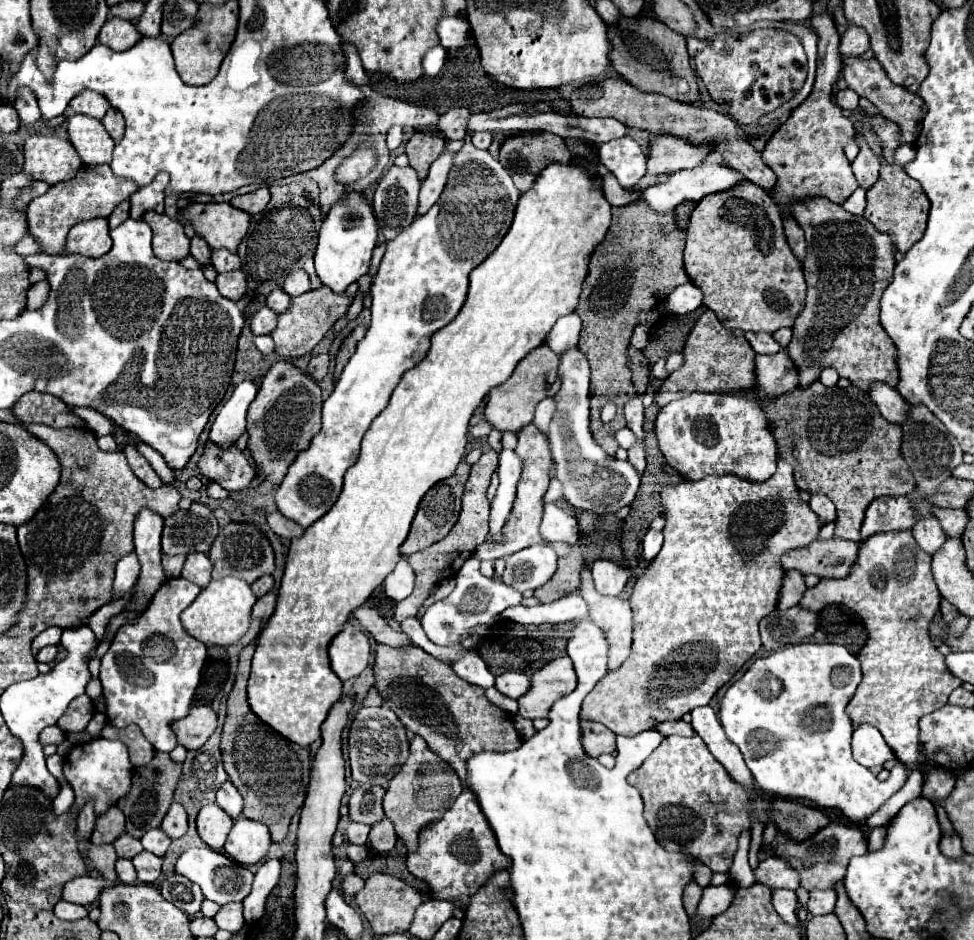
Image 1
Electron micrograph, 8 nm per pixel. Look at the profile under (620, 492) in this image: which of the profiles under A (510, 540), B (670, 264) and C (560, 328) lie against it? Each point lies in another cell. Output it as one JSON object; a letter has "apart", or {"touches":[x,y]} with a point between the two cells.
{"A":{"touches":[550,454]},"B":{"touches":[589,406]},"C":{"touches":[568,350]}}

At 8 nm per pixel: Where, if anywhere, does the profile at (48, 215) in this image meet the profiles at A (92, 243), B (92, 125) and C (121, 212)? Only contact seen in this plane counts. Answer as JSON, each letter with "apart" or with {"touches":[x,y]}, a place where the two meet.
{"A":{"touches":[77,223]},"B":{"touches":[95,165]},"C":{"touches":[116,206]}}

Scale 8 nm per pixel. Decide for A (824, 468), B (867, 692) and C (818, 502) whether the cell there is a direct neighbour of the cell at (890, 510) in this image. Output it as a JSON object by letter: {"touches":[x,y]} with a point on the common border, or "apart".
{"A":{"touches":[868,506]},"B":{"touches":[886,531]},"C":"apart"}

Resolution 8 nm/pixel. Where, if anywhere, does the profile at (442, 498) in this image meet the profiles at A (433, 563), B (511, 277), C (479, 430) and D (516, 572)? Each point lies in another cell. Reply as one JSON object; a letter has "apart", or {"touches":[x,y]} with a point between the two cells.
{"A":{"touches":[456,520]},"B":{"touches":[420,502]},"C":"apart","D":"apart"}

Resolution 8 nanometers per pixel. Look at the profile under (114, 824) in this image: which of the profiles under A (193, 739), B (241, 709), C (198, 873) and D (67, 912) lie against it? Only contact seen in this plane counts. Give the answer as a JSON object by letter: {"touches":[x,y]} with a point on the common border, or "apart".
{"A":"apart","B":"apart","C":"apart","D":"apart"}

